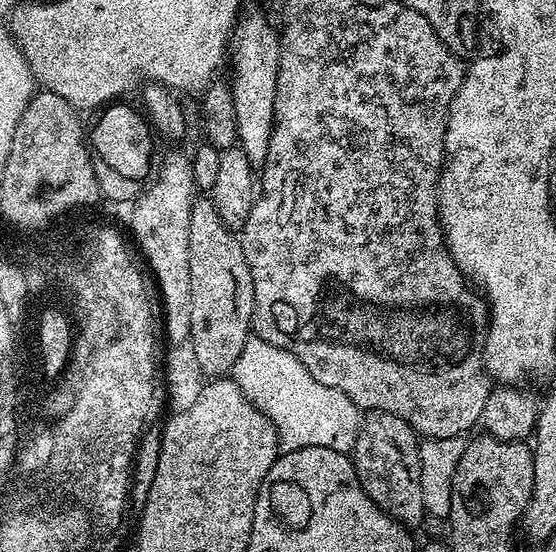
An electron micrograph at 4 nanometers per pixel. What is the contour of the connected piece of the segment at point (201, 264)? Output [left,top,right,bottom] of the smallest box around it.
[188,197,254,378]

